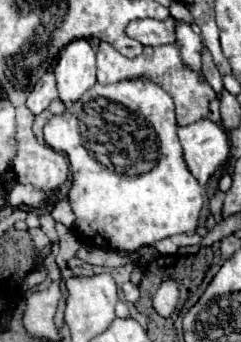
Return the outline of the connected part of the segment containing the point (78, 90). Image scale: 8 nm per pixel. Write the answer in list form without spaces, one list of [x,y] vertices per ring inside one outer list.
[[[86,39],[70,42],[58,56],[56,82],[64,104],[76,102],[96,84],[96,52]]]

